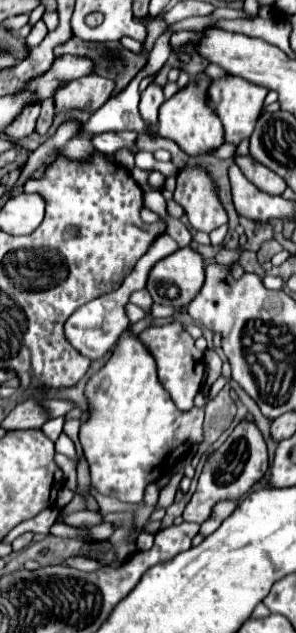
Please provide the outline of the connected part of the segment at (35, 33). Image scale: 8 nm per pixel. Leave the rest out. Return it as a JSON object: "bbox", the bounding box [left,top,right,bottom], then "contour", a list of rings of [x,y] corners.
{"bbox":[25,20,47,48],"contour":[[[39,20],[39,22],[33,26],[31,34],[25,38],[27,46],[29,46],[29,48],[37,46],[37,44],[39,44],[39,42],[45,38],[45,34],[47,34],[47,26],[45,26],[45,22],[43,22],[43,20]]]}

